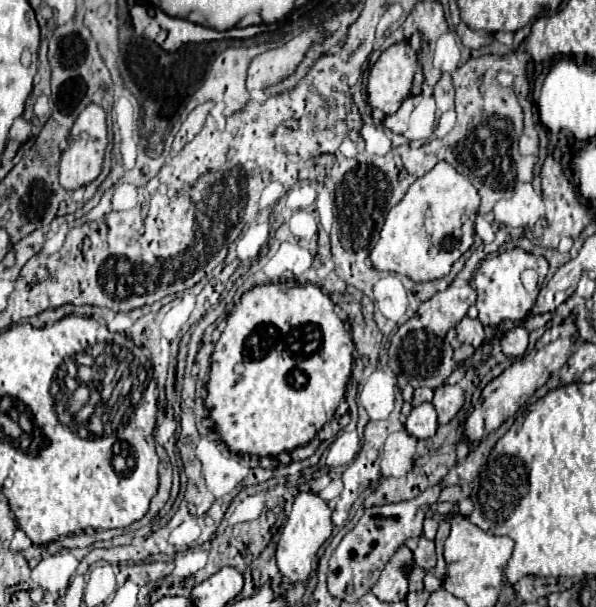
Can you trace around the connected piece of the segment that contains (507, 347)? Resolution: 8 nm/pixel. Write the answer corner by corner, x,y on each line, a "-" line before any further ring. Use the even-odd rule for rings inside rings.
524,328
506,330
504,336
500,338
500,350
502,350
508,358
524,356
526,348
528,348
528,330
524,330

